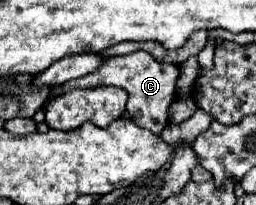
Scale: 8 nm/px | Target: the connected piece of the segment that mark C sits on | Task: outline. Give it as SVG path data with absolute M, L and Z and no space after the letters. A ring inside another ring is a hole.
M136 51L136 53L130 53L130 55L110 57L98 71L94 71L90 75L84 75L80 79L64 83L60 89L54 91L54 95L60 95L60 93L70 91L74 87L82 87L82 89L94 87L94 85L116 85L116 87L122 87L130 95L128 97L130 119L138 127L150 129L152 133L160 135L164 131L164 127L168 127L168 111L170 111L170 105L176 99L176 79L178 79L178 75L180 75L178 65L162 63L162 61L156 61L146 51Z

